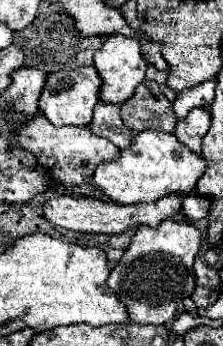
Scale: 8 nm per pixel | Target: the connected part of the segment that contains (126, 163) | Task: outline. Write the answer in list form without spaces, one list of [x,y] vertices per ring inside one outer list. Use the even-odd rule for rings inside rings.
[[[142,130],[132,136],[126,150],[120,150],[120,158],[114,162],[104,162],[94,172],[94,186],[118,204],[140,204],[156,202],[172,192],[190,194],[204,174],[206,162],[200,154],[190,152],[182,146],[174,134],[158,130]]]

